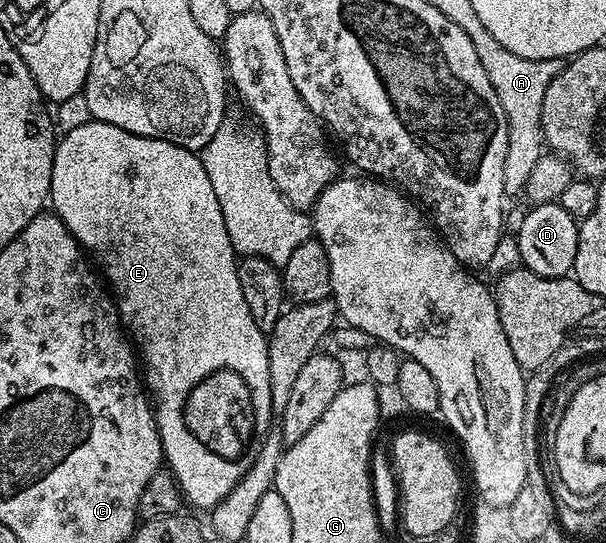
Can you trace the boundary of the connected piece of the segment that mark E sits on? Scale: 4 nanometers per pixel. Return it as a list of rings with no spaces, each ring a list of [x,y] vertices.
[[[93,121],[86,125],[78,125],[78,129],[70,129],[59,136],[54,153],[50,189],[52,190],[51,210],[64,222],[66,229],[70,229],[70,233],[80,242],[80,246],[91,256],[94,263],[94,258],[96,258],[95,266],[99,268],[102,275],[102,270],[104,270],[103,278],[115,298],[120,322],[125,332],[134,340],[142,356],[146,383],[150,388],[151,398],[154,400],[156,428],[162,441],[164,463],[167,470],[171,471],[175,477],[177,485],[180,486],[183,502],[187,506],[189,503],[192,507],[205,507],[205,509],[217,507],[222,497],[226,497],[226,493],[230,493],[230,489],[238,485],[238,481],[248,472],[250,465],[254,465],[264,439],[273,426],[274,412],[270,393],[268,336],[265,331],[258,329],[254,317],[250,317],[250,309],[246,309],[246,297],[242,297],[242,285],[238,285],[238,269],[236,268],[238,254],[231,245],[218,196],[214,193],[213,186],[210,185],[209,176],[203,168],[203,161],[200,160],[197,152],[188,151],[185,147],[179,147],[165,139],[142,137],[126,129],[118,129],[118,125]]]

